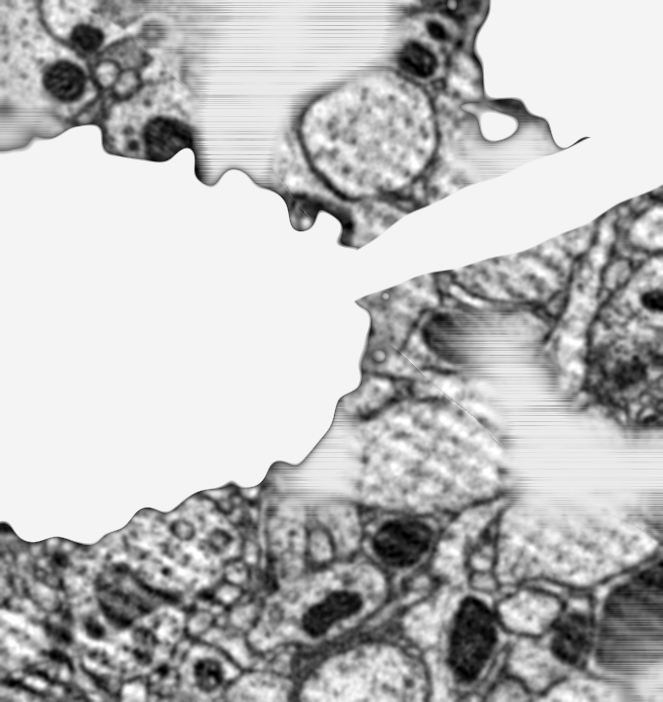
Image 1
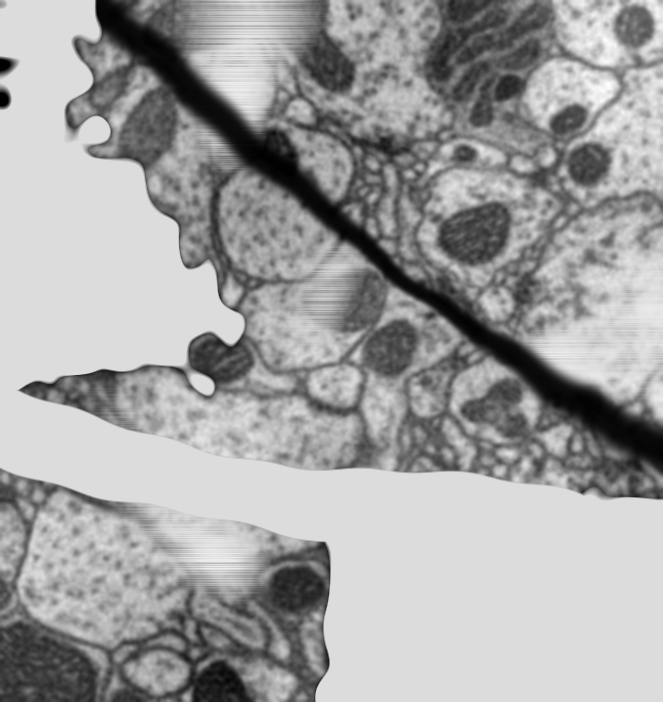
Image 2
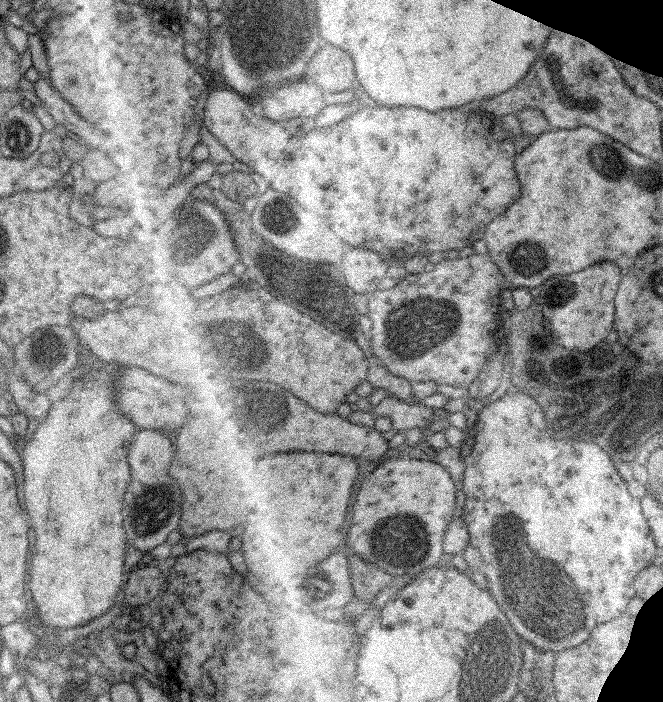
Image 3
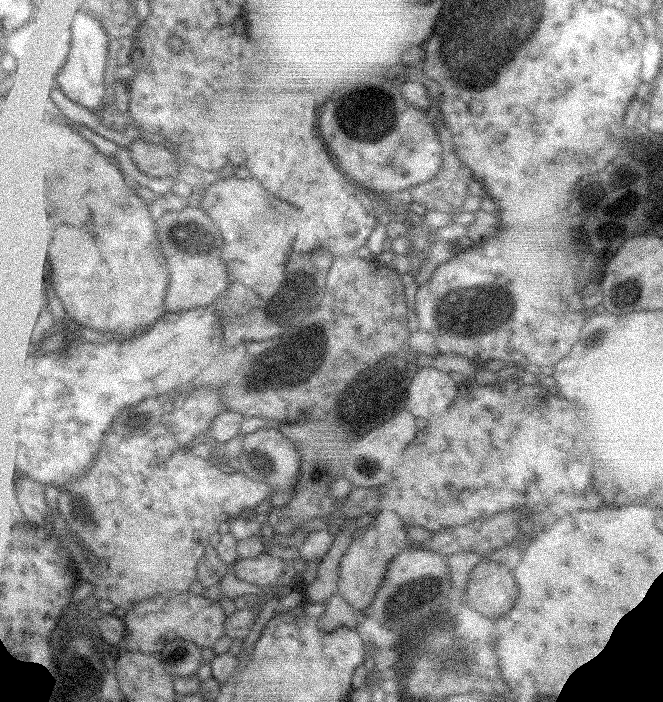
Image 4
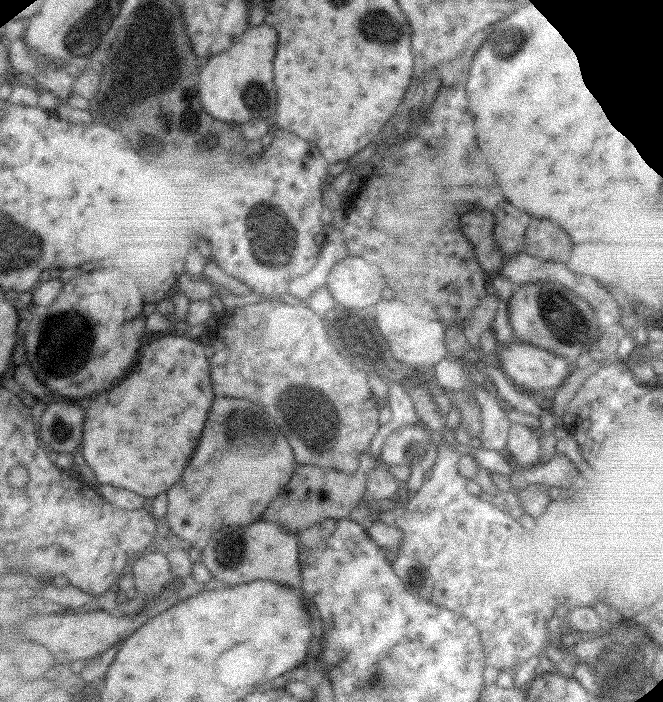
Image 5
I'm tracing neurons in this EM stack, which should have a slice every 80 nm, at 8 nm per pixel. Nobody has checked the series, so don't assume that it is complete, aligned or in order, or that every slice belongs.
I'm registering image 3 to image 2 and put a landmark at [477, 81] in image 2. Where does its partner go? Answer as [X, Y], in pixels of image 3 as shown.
[564, 395]

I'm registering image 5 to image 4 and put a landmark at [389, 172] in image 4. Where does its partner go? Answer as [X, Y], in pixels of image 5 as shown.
[130, 321]

